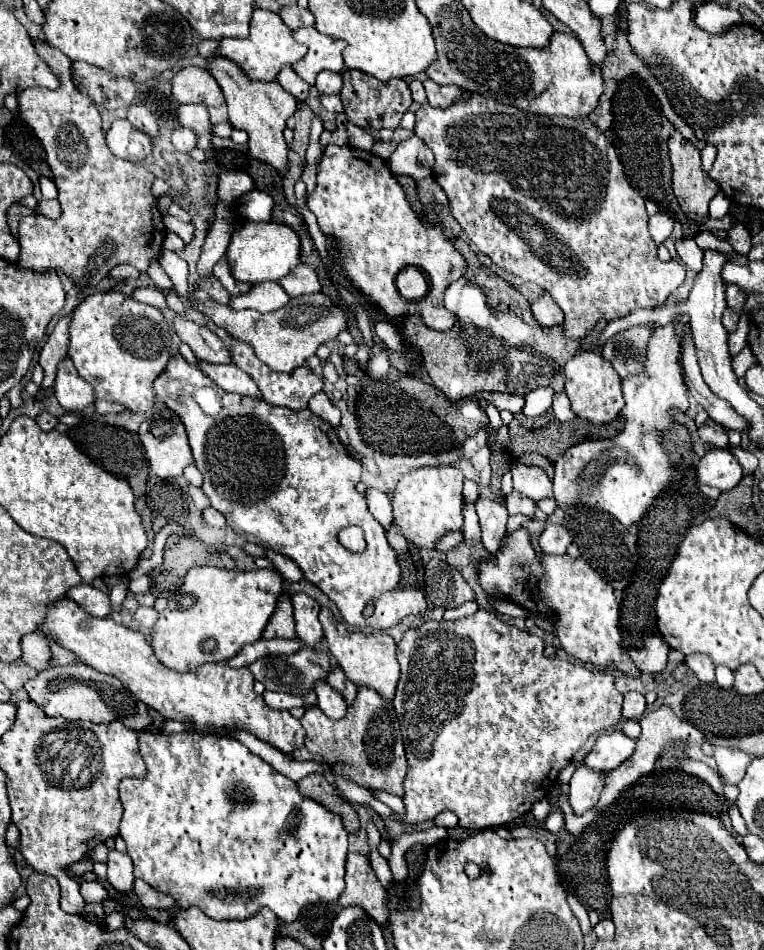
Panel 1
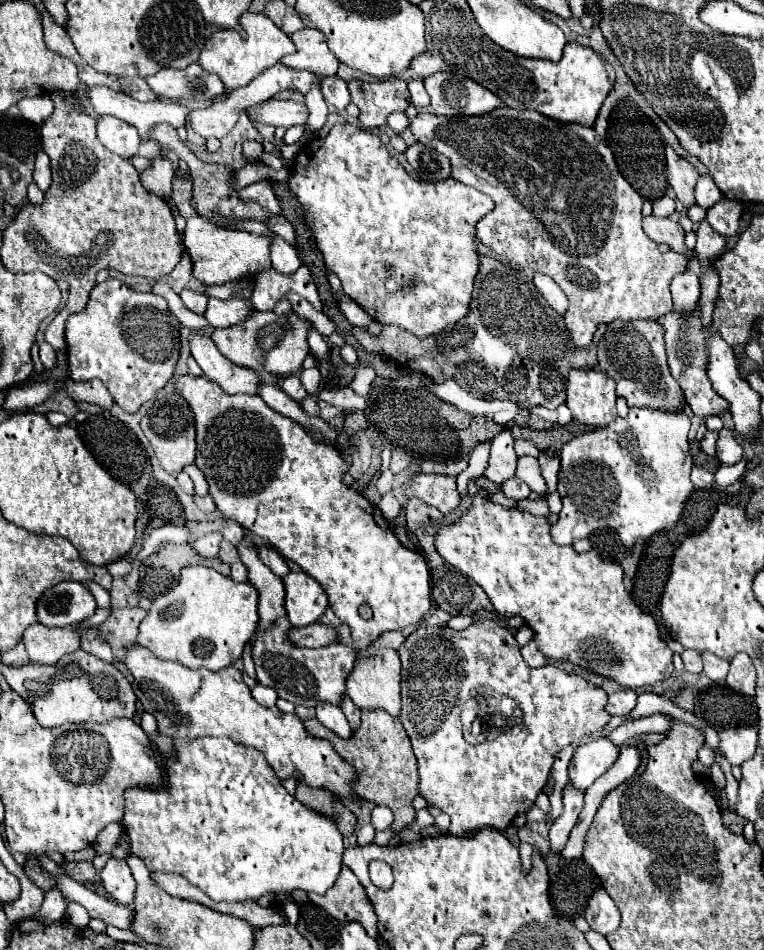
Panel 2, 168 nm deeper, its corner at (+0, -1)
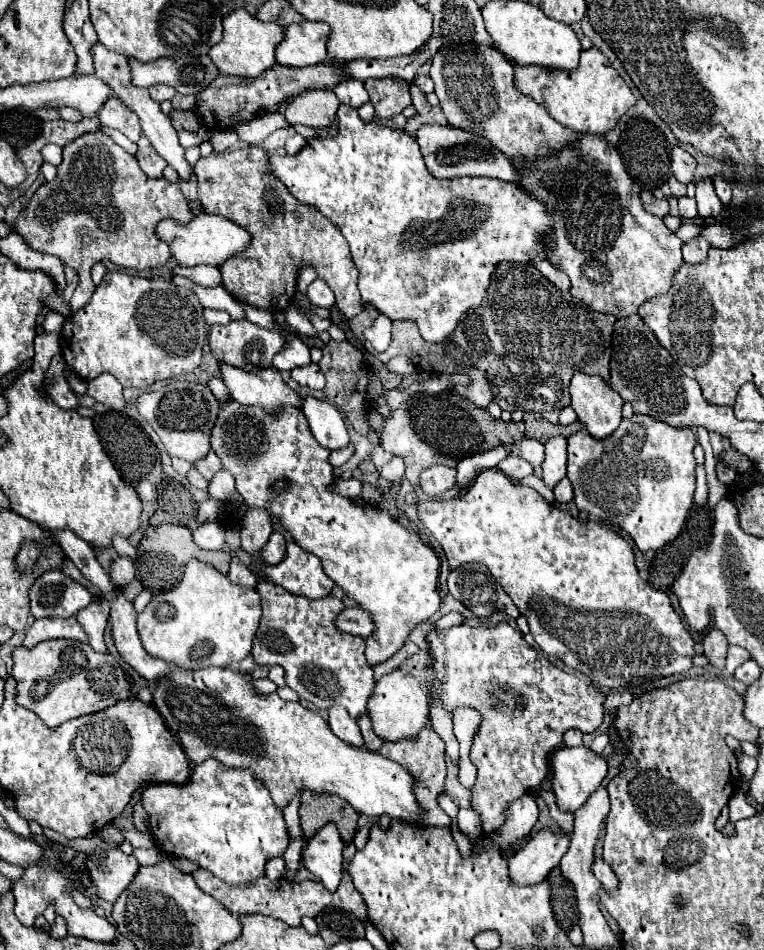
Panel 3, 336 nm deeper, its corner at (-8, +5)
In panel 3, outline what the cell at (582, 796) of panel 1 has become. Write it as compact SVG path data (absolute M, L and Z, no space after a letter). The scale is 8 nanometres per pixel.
M550 829L538 831L514 857L508 859L508 873L518 885L542 883L550 869L560 863L570 845L570 833L552 833Z

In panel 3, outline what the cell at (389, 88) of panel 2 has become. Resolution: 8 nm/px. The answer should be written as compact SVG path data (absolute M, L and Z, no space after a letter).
M382 77L366 81L366 91L370 93L370 103L378 117L394 117L412 105L408 93L408 81L398 77Z

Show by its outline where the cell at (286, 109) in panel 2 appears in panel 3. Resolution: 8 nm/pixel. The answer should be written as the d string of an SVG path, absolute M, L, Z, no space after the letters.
M306 91L286 105L286 119L290 125L306 125L314 129L326 129L334 123L340 101L332 91Z

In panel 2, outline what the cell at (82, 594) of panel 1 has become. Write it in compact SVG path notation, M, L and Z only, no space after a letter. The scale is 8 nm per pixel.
M64 581L46 589L36 609L46 627L68 627L88 619L96 611L96 599L84 583Z

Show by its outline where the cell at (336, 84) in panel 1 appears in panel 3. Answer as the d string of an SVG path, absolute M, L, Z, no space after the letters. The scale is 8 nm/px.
M350 79L350 81L344 81L344 83L336 85L334 93L340 99L340 103L350 105L354 109L358 109L358 107L362 107L364 103L370 101L368 91L364 89L364 83L358 81L358 79Z

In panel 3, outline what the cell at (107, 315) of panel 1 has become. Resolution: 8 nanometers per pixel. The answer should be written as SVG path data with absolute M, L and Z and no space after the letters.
M108 271L96 287L92 299L66 319L60 333L62 357L66 365L86 381L102 373L112 373L122 387L146 389L160 379L192 373L200 365L202 347L210 329L202 313L204 307L198 297L186 287L178 287L166 279L144 279L120 271Z

